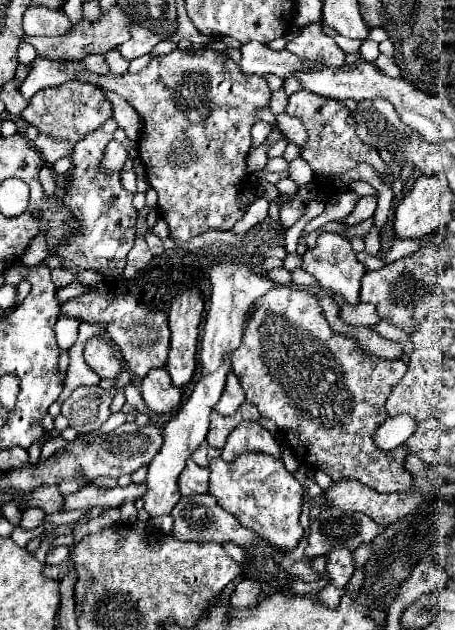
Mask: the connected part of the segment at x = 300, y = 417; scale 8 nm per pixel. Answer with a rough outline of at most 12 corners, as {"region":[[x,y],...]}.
{"region":[[275,286],[231,368],[303,464],[413,492],[373,442],[403,360]]}

